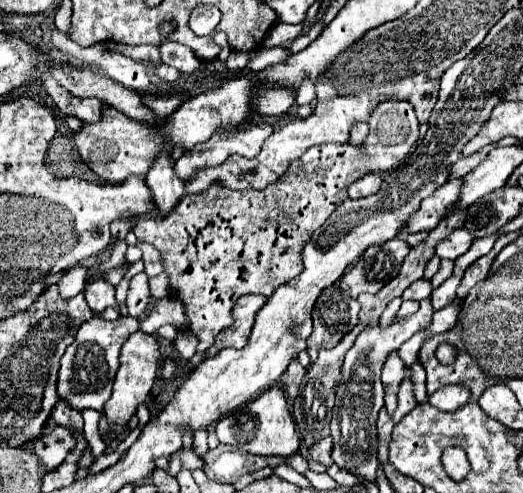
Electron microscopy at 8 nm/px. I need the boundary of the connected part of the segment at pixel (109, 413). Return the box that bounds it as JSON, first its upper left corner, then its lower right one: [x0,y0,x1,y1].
[103,331,163,439]

